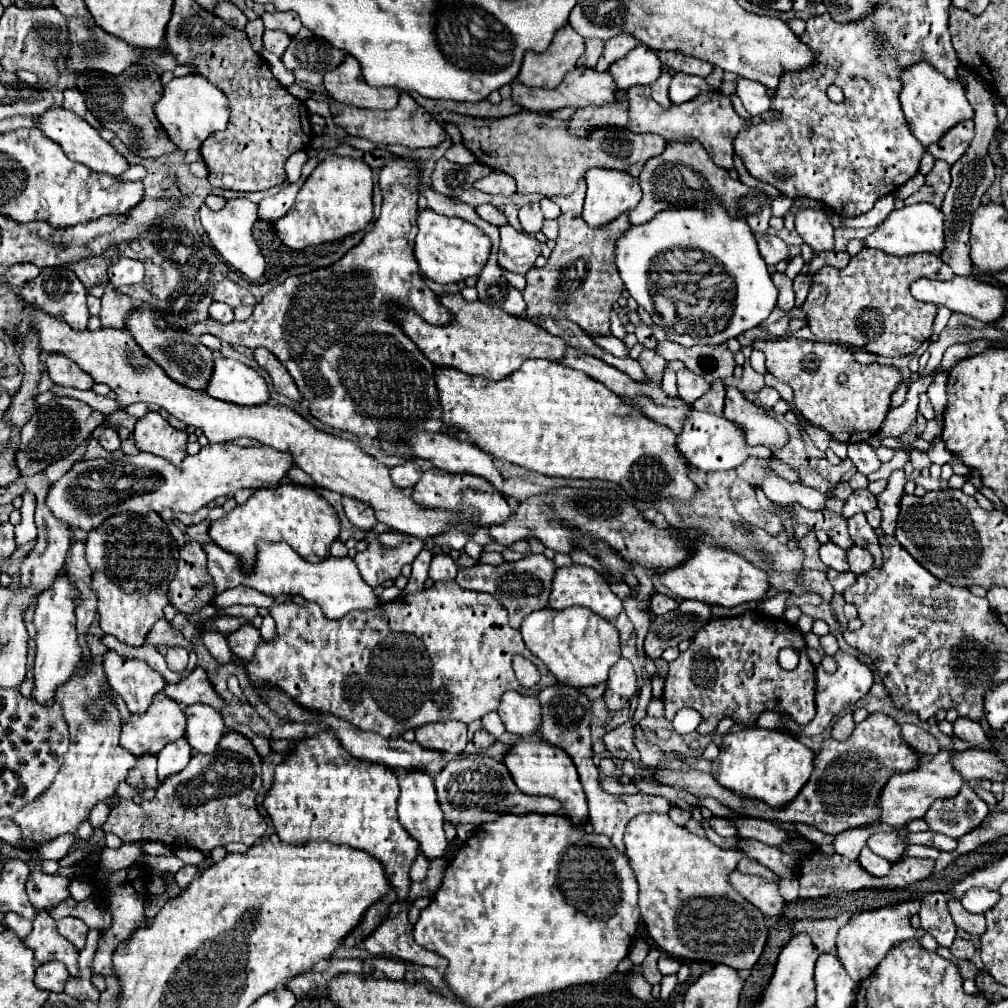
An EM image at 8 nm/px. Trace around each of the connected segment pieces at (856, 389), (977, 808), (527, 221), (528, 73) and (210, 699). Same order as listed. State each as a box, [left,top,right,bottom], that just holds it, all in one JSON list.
[[752,336,902,442],[924,784,990,838],[520,204,544,234],[518,26,584,88],[164,666,226,710]]

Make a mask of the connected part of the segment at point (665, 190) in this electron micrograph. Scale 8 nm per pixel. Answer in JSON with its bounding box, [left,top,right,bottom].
[628,140,772,232]

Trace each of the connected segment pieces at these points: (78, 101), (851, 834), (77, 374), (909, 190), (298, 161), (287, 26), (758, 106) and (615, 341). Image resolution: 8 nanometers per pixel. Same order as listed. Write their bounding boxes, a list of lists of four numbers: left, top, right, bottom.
[[64,86,102,130],[834,824,896,860],[46,356,94,390],[892,172,924,200],[286,150,306,182],[262,12,302,36],[736,78,770,114],[590,334,628,358]]

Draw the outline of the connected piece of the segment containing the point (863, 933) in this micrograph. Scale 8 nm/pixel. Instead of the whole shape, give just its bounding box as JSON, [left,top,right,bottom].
[838,900,922,982]

